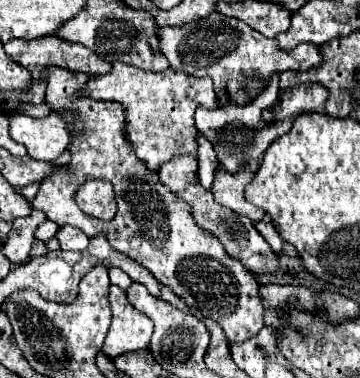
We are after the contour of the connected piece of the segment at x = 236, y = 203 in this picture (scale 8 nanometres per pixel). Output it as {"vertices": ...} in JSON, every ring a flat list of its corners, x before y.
{"vertices":[[244,167,244,171,238,171,236,175,228,175,224,171,216,171,216,179,212,185,212,193,218,205,226,205,232,211,250,217,254,223,264,219,264,211,258,209,256,205,252,205,246,197,244,197,244,187,254,179,254,173,250,171,250,167]]}

